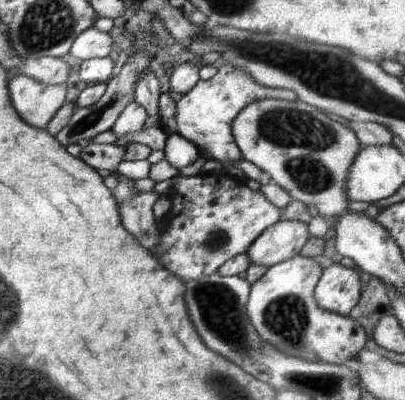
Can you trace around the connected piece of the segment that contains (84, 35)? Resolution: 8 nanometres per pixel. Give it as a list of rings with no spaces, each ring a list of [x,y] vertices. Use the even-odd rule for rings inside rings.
[[[94,26],[83,30],[75,38],[69,52],[79,62],[93,58],[105,58],[105,56],[114,55],[114,53],[113,38],[107,32],[101,32]]]

